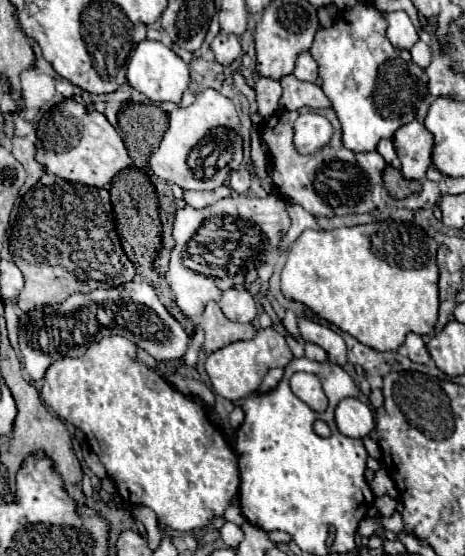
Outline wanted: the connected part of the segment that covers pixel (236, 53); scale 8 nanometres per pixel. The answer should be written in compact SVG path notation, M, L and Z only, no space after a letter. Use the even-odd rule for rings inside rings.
M219 32L215 36L215 40L211 42L211 50L215 54L215 60L223 66L235 62L239 56L241 56L241 42L235 34L225 34L225 32Z

